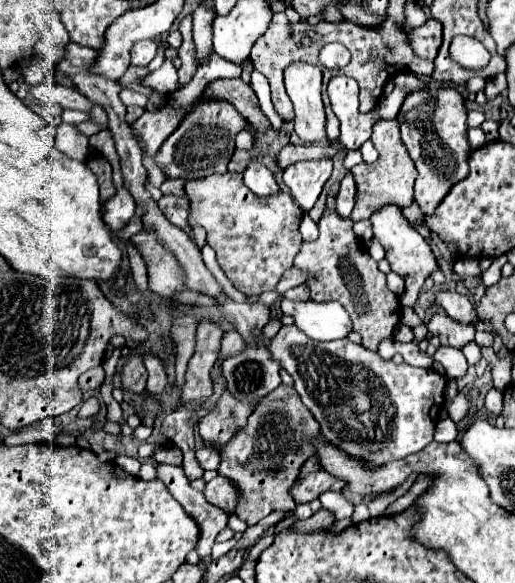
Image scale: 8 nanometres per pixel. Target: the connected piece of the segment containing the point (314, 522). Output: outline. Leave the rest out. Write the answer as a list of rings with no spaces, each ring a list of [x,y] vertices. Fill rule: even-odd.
[[[322,507],[314,517],[304,519],[304,521],[296,521],[294,523],[294,531],[298,531],[298,533],[312,533],[312,531],[318,531],[318,529],[330,529],[332,523],[334,523],[332,511]]]

